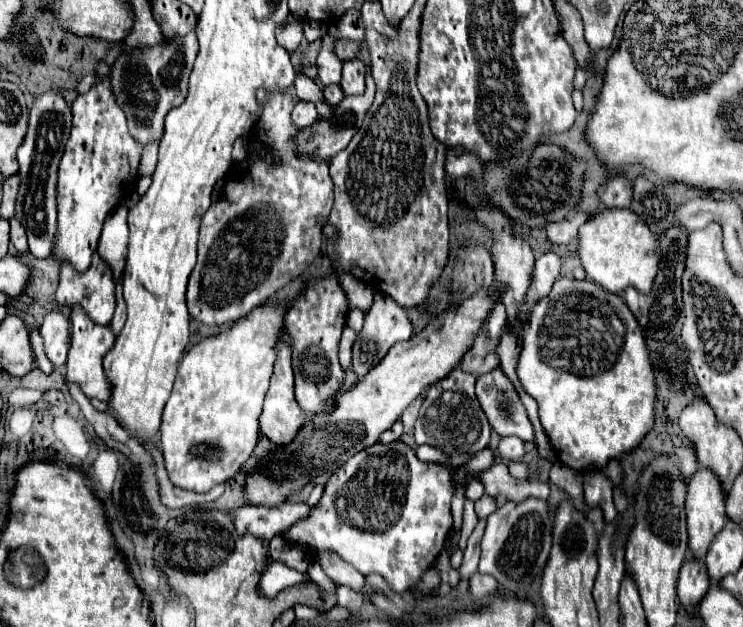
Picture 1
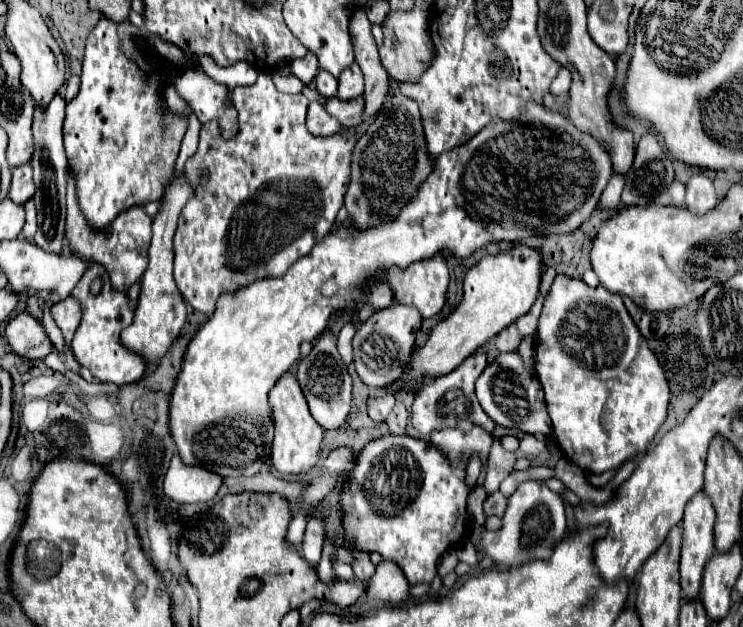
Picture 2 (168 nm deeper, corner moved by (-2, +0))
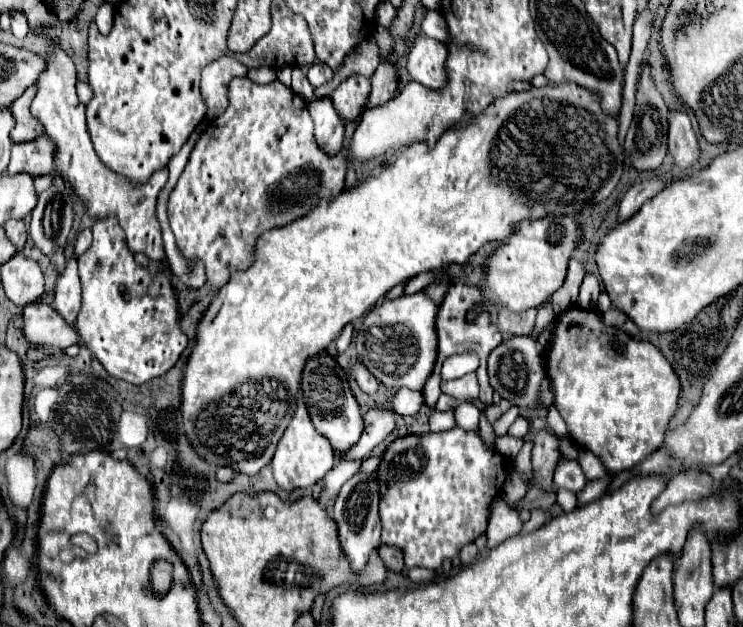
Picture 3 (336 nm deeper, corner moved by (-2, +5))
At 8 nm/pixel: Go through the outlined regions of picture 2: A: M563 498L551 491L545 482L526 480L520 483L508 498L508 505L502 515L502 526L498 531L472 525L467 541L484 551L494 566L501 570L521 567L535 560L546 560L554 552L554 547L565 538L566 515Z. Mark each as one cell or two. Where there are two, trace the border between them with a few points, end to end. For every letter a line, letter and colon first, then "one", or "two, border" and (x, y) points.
A: one

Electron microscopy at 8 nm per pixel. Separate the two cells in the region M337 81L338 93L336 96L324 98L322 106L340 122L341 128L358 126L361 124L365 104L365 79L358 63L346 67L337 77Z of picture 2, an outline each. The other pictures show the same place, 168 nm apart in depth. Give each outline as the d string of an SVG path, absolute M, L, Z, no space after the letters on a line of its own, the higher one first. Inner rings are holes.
M352 63L346 67L342 74L337 77L339 99L349 101L363 96L365 90L365 79L358 63Z
M337 96L326 97L322 102L325 111L340 122L341 128L355 127L361 124L364 104L363 96L349 101L339 99Z

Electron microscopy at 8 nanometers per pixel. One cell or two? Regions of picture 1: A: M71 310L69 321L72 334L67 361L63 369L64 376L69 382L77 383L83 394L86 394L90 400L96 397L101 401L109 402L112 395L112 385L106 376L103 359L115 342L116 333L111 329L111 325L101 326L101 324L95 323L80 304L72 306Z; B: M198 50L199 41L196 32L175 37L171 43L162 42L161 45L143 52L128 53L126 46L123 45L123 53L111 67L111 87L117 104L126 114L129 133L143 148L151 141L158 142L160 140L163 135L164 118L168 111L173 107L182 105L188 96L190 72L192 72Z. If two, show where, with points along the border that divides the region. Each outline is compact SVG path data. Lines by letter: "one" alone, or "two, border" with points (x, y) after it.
A: one
B: one

